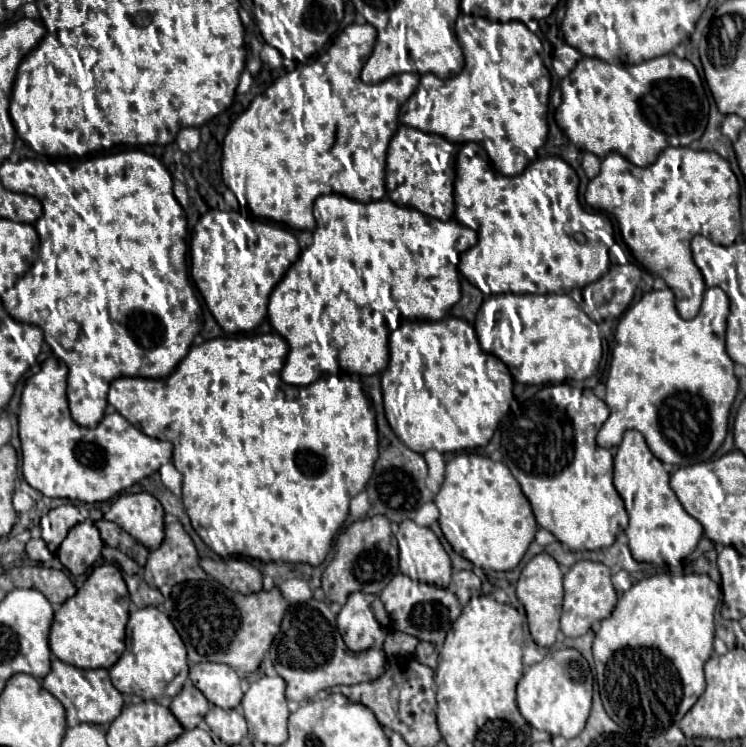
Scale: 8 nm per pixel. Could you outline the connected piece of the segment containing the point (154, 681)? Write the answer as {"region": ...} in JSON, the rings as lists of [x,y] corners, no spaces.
{"region":[[[157,607],[131,611],[126,626],[125,651],[119,661],[109,669],[115,689],[125,695],[133,693],[143,699],[159,699],[165,693],[167,685],[180,688],[181,691],[188,674],[187,649],[169,617]]]}

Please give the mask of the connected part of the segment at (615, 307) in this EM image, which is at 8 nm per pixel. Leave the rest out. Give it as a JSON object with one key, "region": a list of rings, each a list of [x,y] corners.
{"region":[[[614,244],[609,248],[609,255],[611,261],[609,271],[599,281],[587,285],[582,291],[583,311],[597,323],[621,317],[629,307],[629,303],[633,301],[635,287],[641,281],[642,271],[636,264],[629,262],[625,247]]]}

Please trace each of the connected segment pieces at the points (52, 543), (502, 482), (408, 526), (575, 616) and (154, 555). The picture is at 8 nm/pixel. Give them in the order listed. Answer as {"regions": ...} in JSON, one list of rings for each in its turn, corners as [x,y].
{"regions":[[[[72,503],[61,505],[51,509],[47,515],[41,517],[41,537],[47,543],[47,547],[51,549],[51,553],[57,551],[57,547],[61,545],[61,541],[65,539],[67,531],[81,523],[85,517],[79,513],[77,506]]],[[[475,453],[457,455],[447,463],[445,483],[435,497],[435,505],[439,507],[439,513],[441,513],[441,517],[439,517],[441,531],[447,537],[447,541],[451,543],[451,547],[459,555],[469,559],[475,567],[479,561],[479,565],[483,569],[509,571],[509,569],[517,567],[517,563],[523,559],[529,543],[535,539],[535,533],[539,529],[535,515],[531,511],[531,505],[529,505],[527,497],[523,495],[517,479],[511,475],[509,467],[499,461],[493,461],[489,457],[475,455]]],[[[411,519],[397,531],[399,571],[415,581],[447,587],[451,581],[451,559],[429,527],[419,527]]],[[[577,561],[563,579],[565,585],[565,601],[561,615],[561,631],[565,637],[581,637],[585,635],[595,621],[607,619],[617,603],[617,593],[611,585],[611,571],[603,563],[595,561]]],[[[179,521],[165,525],[165,539],[157,551],[149,553],[143,577],[153,589],[207,577],[199,567],[195,545]]]]}

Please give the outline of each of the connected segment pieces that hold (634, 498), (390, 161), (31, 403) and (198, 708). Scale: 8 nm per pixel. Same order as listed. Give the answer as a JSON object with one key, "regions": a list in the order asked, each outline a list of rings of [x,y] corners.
{"regions":[[[[627,431],[617,449],[615,489],[623,497],[625,509],[629,513],[629,527],[625,533],[629,537],[633,559],[655,565],[665,563],[675,575],[681,575],[683,559],[695,551],[703,535],[703,527],[677,501],[673,489],[669,487],[669,473],[663,469],[663,463],[649,451],[639,431]]],[[[401,125],[389,143],[387,153],[387,195],[393,203],[413,207],[423,215],[449,221],[455,211],[453,163],[455,145],[431,133]]],[[[49,357],[41,371],[25,381],[19,437],[23,451],[23,477],[45,497],[61,497],[81,503],[109,501],[123,489],[155,473],[161,465],[171,461],[173,445],[143,435],[123,415],[105,415],[95,429],[79,427],[71,421],[67,407],[67,365]]],[[[187,683],[183,691],[173,697],[169,709],[183,725],[183,729],[195,729],[203,721],[205,713],[209,711],[209,701],[195,685]]]]}

